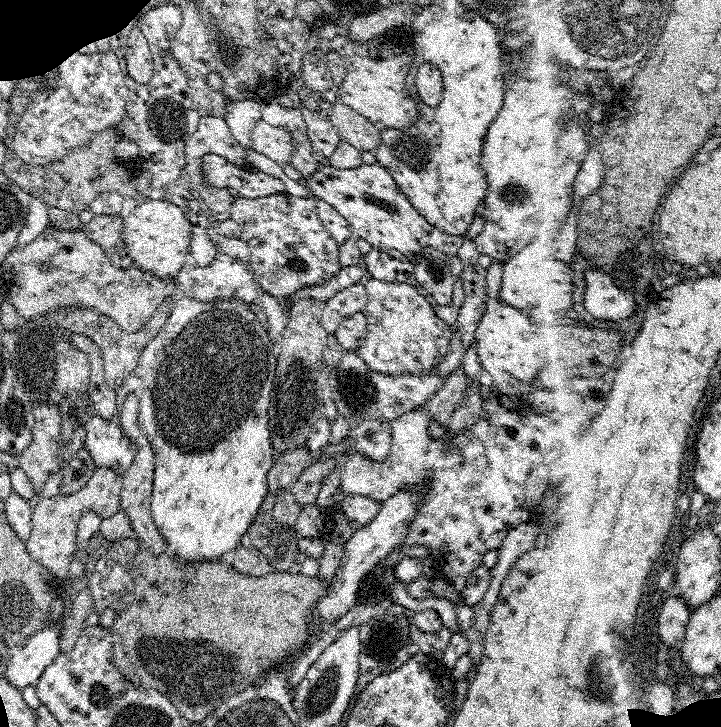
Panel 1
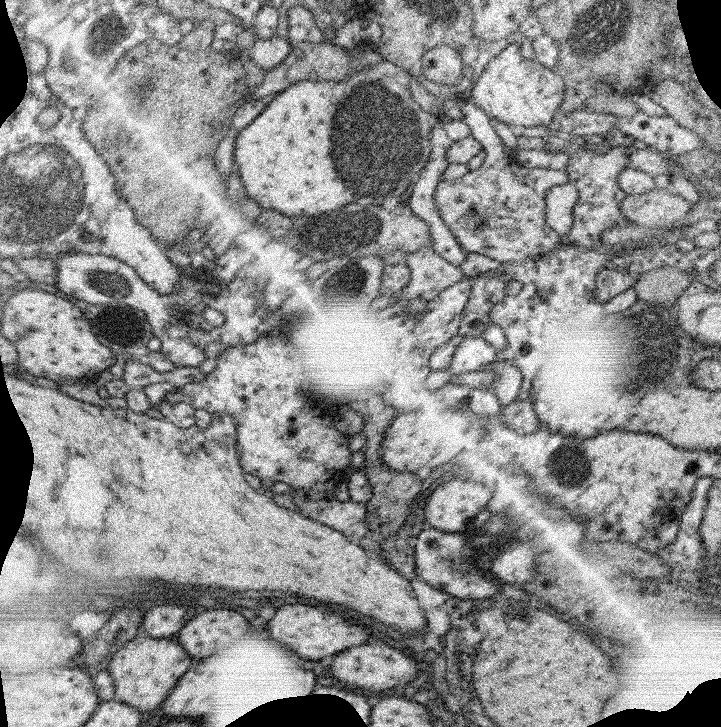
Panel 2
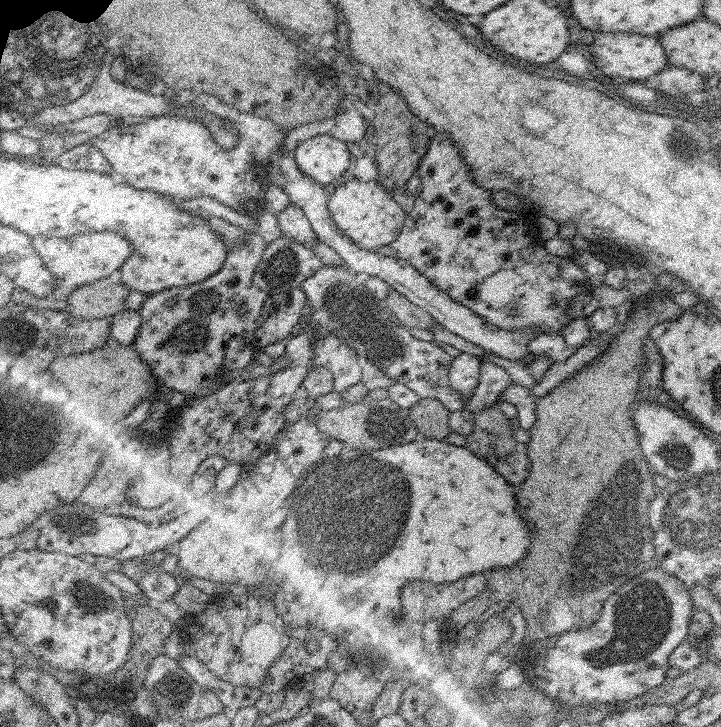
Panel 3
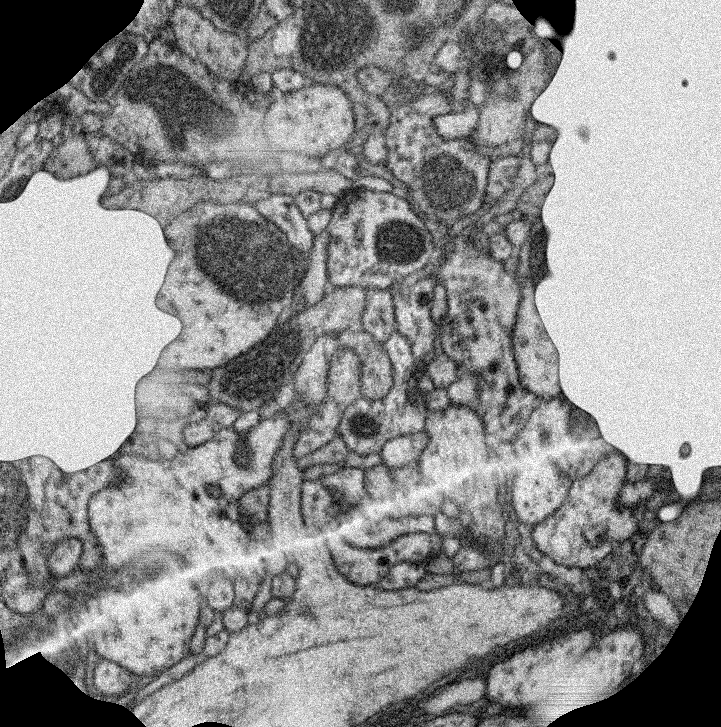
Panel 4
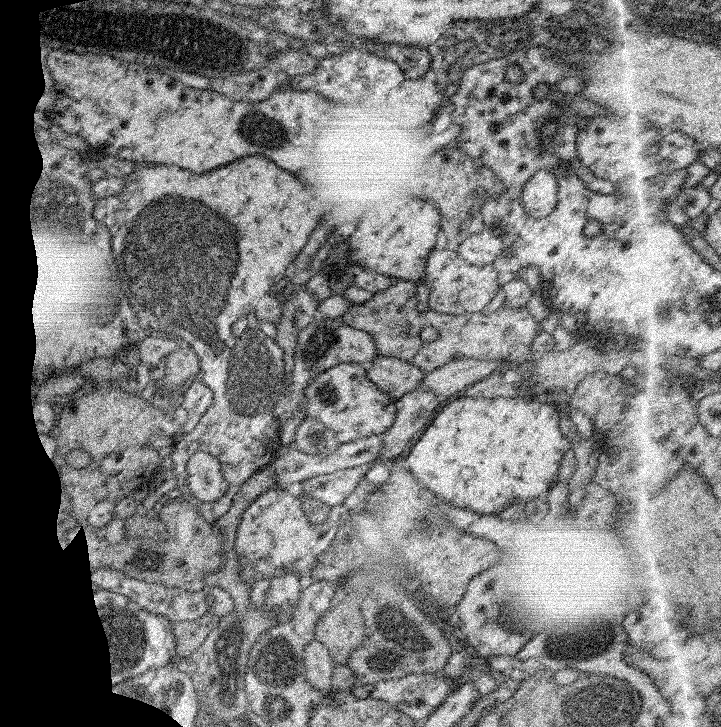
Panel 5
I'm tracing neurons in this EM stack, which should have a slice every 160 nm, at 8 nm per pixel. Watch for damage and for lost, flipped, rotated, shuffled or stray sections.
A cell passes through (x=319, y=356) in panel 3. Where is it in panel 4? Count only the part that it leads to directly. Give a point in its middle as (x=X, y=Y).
(x=365, y=427)

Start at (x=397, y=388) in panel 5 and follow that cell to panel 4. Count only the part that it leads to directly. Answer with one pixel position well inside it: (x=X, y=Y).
(x=245, y=382)

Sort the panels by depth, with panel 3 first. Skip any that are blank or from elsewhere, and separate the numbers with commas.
3, 1, 2, 4, 5

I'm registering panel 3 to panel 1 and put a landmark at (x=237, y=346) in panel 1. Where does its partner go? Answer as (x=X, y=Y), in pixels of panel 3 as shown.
(x=328, y=481)

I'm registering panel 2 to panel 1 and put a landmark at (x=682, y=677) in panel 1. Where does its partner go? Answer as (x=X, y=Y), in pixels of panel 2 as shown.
(x=98, y=649)

